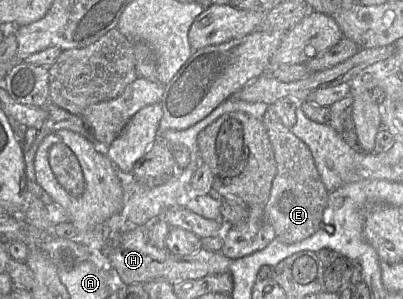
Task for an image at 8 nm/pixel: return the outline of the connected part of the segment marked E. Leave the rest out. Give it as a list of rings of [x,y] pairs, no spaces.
[[[272,105],[268,106],[262,122],[276,163],[276,175],[264,211],[275,231],[275,238],[290,245],[309,238],[323,228],[322,219],[329,192],[321,181],[310,149],[282,123]]]

